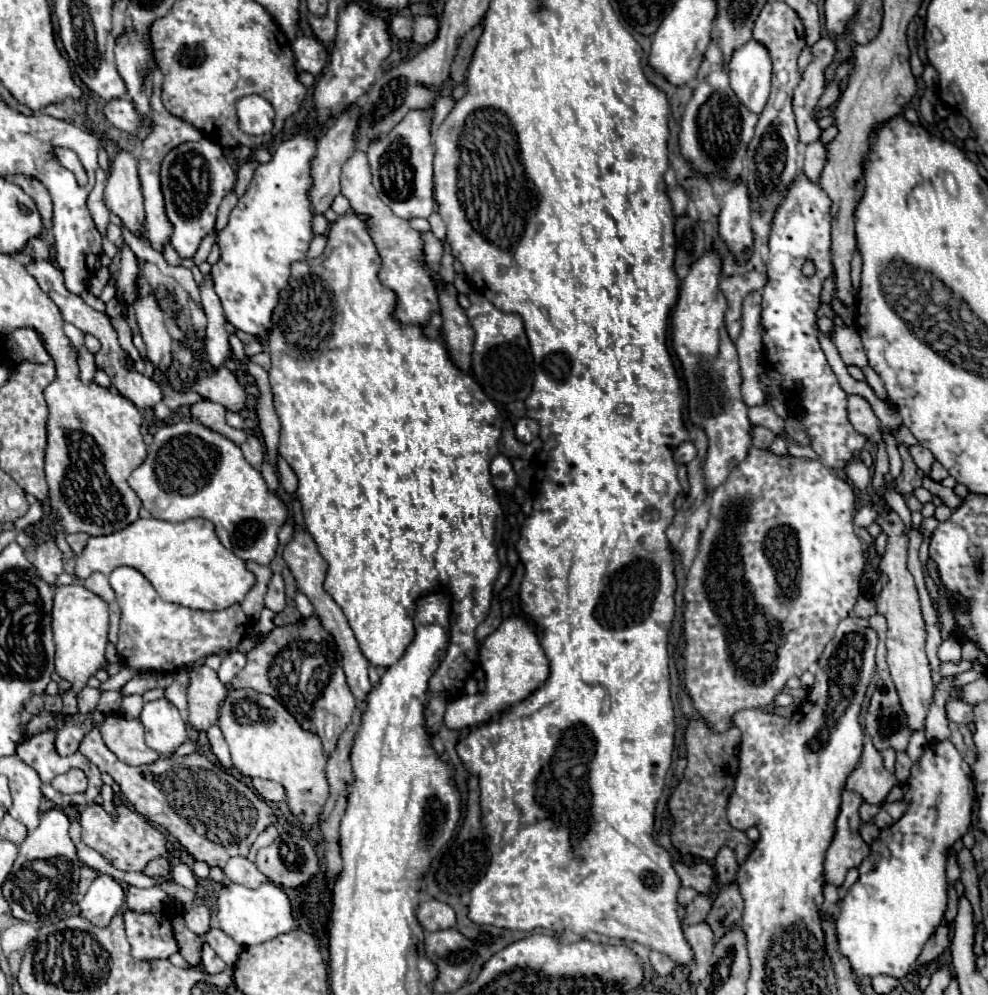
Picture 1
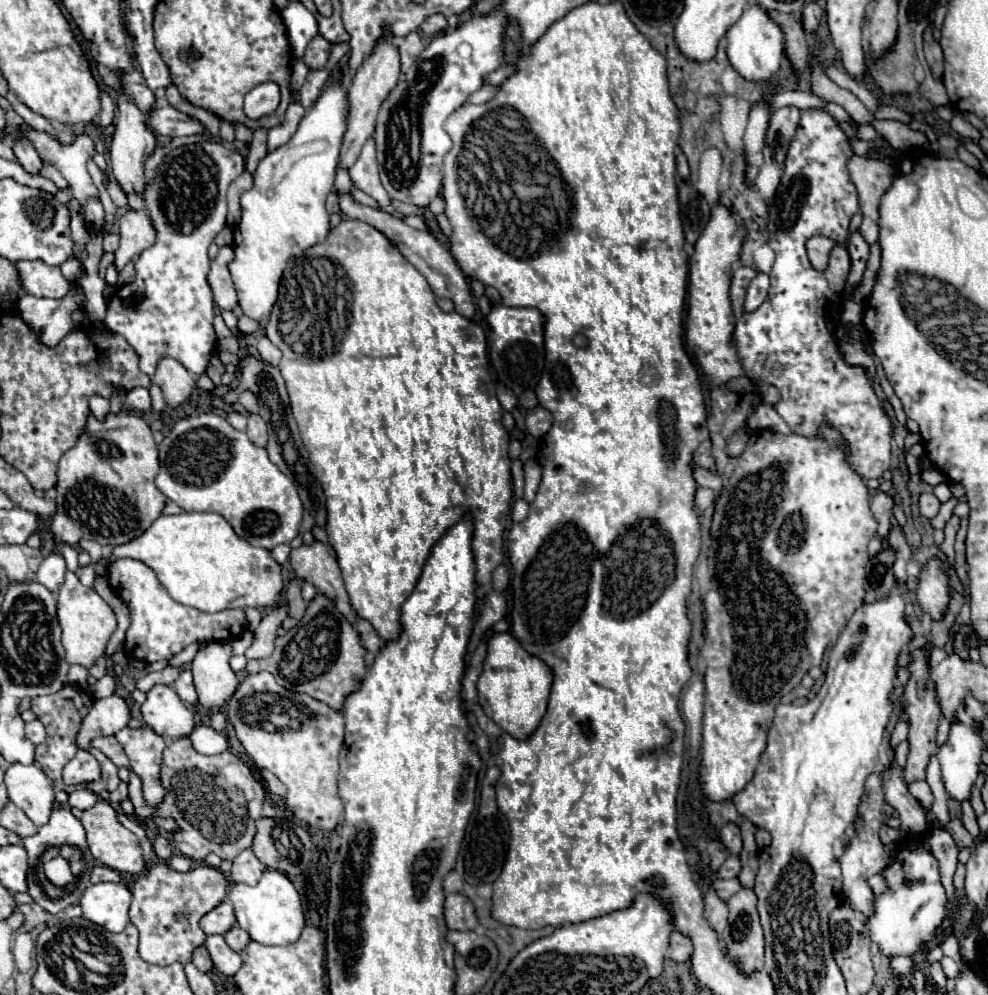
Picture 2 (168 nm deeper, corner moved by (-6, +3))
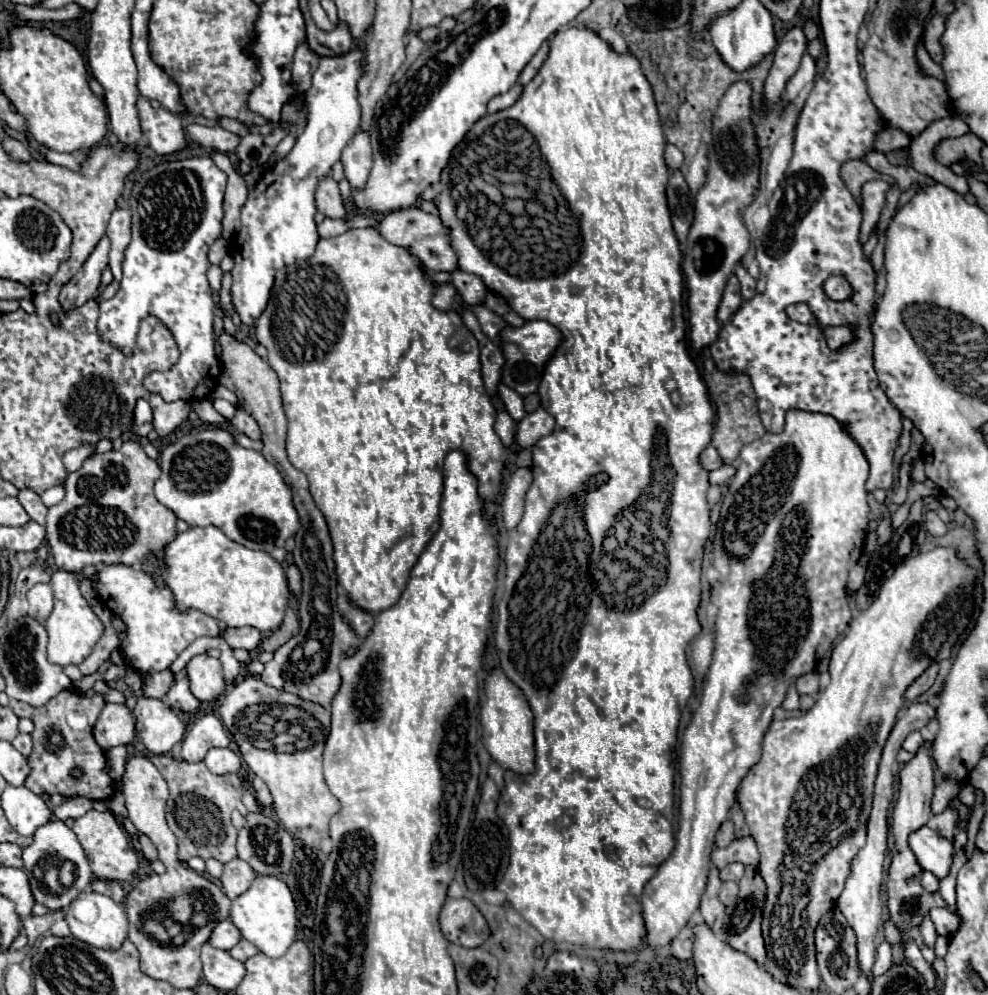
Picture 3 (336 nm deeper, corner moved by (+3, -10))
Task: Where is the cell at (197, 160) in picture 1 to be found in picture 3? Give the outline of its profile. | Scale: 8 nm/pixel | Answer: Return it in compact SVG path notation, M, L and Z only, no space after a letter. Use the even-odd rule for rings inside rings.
M210 156L202 158L186 158L186 160L174 160L174 162L162 162L148 172L140 176L138 182L134 182L132 194L130 194L130 210L132 210L132 242L124 250L124 262L122 262L122 280L120 288L114 298L100 302L100 320L98 330L104 340L110 344L122 348L124 352L130 352L128 348L136 342L136 330L142 318L148 314L158 316L174 334L178 346L182 346L180 360L164 372L152 372L144 378L144 386L148 392L154 392L164 398L164 402L176 402L176 400L200 400L212 394L216 382L216 374L220 374L220 362L214 352L214 300L212 290L206 280L206 270L210 268L208 262L208 248L214 244L214 240L222 234L222 202L224 202L224 190L226 190L228 176L212 162Z

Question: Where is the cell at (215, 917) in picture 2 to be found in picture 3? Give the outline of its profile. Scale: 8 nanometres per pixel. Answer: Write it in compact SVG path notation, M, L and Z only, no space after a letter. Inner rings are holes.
M224 920L224 922L220 922L214 928L208 944L212 944L214 948L220 948L220 950L230 950L230 948L234 948L240 942L240 938L242 938L242 934L232 924L232 920Z

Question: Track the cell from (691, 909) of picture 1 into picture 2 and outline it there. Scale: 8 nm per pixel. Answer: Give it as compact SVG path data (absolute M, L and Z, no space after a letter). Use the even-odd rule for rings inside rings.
M715 879L715 881L711 881L711 883L707 885L707 889L715 889L717 897L723 899L723 901L727 901L731 895L735 895L735 893L741 889L741 885L739 885L737 879L729 879L729 881Z

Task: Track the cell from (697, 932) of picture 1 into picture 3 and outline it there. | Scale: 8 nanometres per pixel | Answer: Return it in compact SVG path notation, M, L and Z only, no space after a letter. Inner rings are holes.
M716 866L710 868L706 892L704 892L702 902L700 902L700 914L702 914L704 922L710 926L710 930L714 930L714 932L718 932L724 926L724 914L726 914L726 906L718 900L718 890L722 886L718 872L720 870Z

